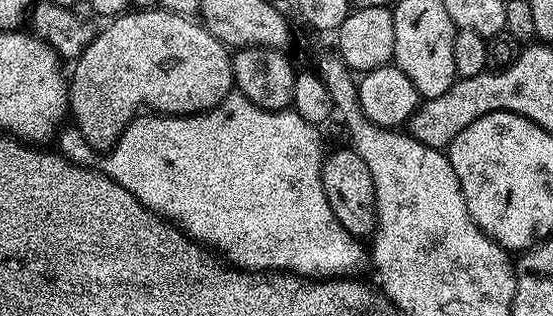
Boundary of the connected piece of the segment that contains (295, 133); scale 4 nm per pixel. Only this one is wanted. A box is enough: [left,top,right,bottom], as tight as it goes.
[57,90,369,280]

